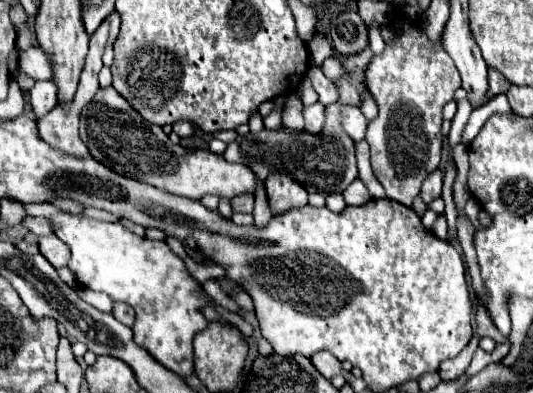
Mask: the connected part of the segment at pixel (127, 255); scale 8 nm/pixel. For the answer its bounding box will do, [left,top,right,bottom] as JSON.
[50,212,210,377]

